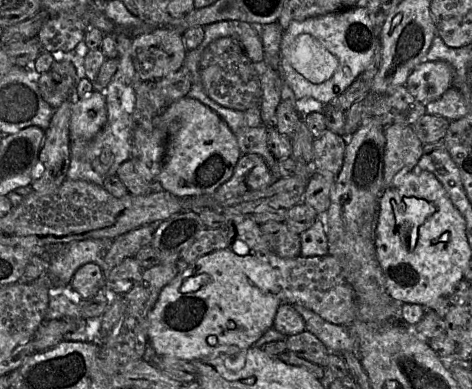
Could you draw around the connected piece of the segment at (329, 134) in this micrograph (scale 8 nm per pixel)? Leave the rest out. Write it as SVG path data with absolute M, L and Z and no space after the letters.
M326 129L319 138L313 142L313 167L315 171L327 171L334 176L340 172L347 139L341 135Z

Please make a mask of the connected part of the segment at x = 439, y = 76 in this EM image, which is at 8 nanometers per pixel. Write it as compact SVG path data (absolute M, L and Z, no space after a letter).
M423 61L410 73L405 87L420 103L439 99L453 84L453 68L445 61Z

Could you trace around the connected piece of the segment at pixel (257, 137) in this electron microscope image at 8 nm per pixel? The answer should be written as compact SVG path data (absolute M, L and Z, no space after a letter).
M243 127L233 132L236 136L241 154L258 154L267 164L275 179L282 178L279 175L279 168L276 158L268 148L267 127Z

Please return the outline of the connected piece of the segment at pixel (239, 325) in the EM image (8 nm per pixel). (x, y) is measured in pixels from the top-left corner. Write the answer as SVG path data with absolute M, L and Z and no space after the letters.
M225 248L204 255L190 264L185 264L182 259L178 262L178 266L180 270L178 275L162 289L148 317L148 342L151 344L158 357L170 356L195 362L205 358L214 358L219 355L233 356L254 347L254 344L261 338L264 332L273 327L277 309L284 302L281 302L279 298L281 288L277 284L276 273L268 263L262 263L250 253L238 255Z

